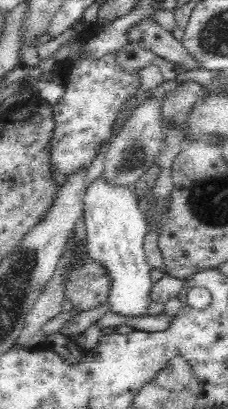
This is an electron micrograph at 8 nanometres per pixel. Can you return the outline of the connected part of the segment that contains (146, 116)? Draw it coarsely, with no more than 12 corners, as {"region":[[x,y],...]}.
{"region":[[168,84],[135,108],[112,136],[101,177],[135,184],[163,146]]}

